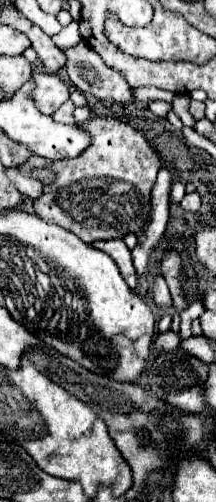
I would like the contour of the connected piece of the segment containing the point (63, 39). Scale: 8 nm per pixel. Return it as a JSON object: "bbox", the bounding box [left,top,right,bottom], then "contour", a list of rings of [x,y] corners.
{"bbox":[52,21,82,48],"contour":[[[77,21],[76,23],[77,26],[74,27],[77,32],[60,32],[57,35],[52,36],[52,40],[58,47],[70,48],[82,40],[79,33],[79,22]]]}

